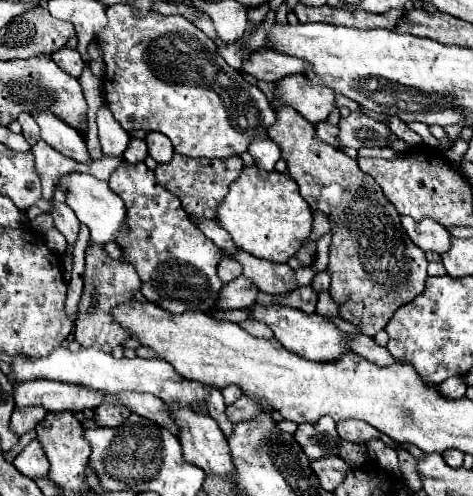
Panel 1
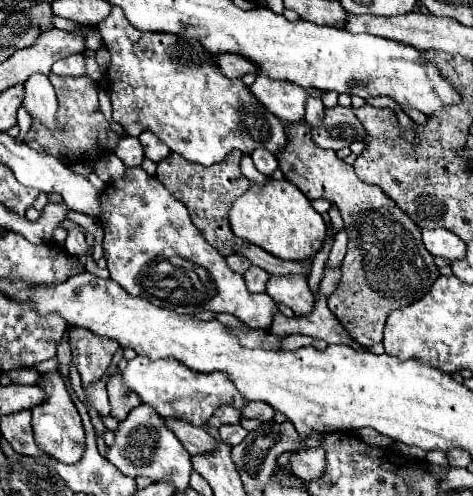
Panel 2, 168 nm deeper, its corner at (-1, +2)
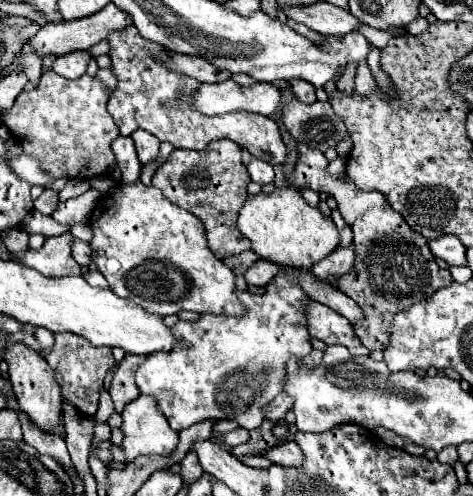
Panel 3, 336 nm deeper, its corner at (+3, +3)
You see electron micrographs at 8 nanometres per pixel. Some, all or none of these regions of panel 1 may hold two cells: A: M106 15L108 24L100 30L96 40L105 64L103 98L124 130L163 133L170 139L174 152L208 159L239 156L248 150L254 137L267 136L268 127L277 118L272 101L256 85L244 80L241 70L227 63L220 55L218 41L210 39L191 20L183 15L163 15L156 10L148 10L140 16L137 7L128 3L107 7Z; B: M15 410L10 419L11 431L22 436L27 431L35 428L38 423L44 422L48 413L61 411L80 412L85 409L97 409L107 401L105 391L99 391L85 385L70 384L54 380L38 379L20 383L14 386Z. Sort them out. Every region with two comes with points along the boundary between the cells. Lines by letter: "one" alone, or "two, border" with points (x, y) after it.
A: one
B: two, border (15, 409), (21, 406), (40, 404), (49, 411)

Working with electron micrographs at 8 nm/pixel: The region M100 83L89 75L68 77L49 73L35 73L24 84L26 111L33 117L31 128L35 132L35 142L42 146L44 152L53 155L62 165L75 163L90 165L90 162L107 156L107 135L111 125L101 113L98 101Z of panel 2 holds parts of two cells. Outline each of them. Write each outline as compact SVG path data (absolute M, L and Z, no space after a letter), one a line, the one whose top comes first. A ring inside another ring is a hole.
M51 72L48 78L57 96L56 116L62 128L58 131L50 131L40 121L33 118L31 128L35 132L35 142L42 146L44 152L57 157L62 165L66 166L75 163L90 165L90 162L96 162L96 160L106 157L110 152L107 135L111 125L99 107L97 94L100 83L94 81L87 74L81 77L68 77Z
M35 73L27 78L22 105L25 105L29 115L40 121L50 131L61 130L62 127L56 116L57 96L48 75Z

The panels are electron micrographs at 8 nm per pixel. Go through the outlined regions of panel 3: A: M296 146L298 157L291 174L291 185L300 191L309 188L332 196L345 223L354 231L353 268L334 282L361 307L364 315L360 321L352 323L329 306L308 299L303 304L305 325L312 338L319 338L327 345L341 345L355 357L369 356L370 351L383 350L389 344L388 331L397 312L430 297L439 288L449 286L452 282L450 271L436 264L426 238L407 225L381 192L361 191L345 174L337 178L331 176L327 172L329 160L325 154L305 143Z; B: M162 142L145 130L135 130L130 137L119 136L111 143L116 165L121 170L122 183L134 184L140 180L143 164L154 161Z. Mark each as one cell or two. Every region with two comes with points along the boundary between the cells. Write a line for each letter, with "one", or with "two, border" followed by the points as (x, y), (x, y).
A: two, border (352, 323), (351, 327), (354, 334), (370, 350)
B: two, border (130, 136), (134, 143), (136, 156), (142, 164)

